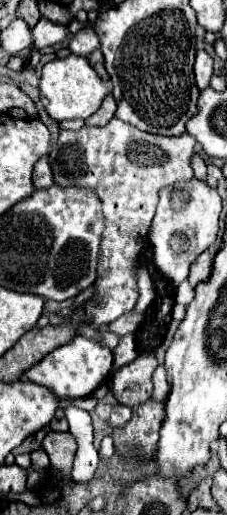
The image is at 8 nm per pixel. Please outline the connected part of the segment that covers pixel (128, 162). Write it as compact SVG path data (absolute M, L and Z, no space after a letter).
M113 117L105 127L81 127L79 131L61 129L57 145L49 153L53 179L61 187L93 187L103 203L105 235L101 243L101 259L97 267L93 303L87 305L95 325L107 325L137 303L139 291L135 281L135 265L145 245L149 223L155 215L159 189L175 181L193 177L191 155L195 151L193 137L165 137L139 131L137 127Z

